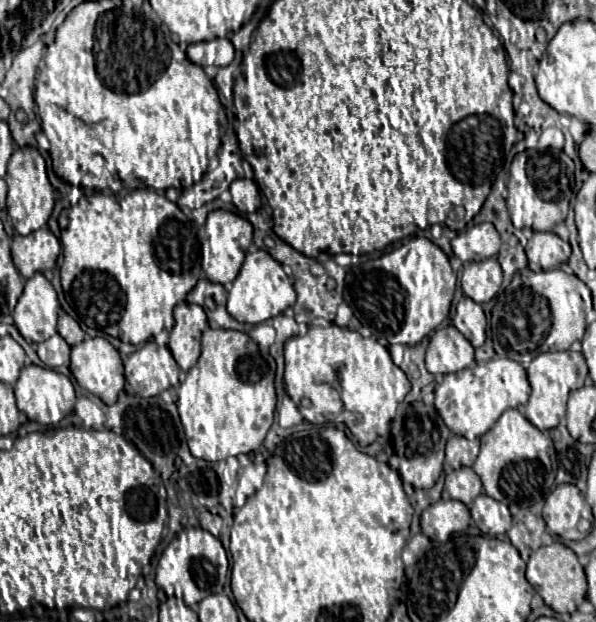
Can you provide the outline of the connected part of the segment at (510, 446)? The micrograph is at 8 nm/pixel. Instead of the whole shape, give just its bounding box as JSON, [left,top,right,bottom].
[473,410,555,508]

